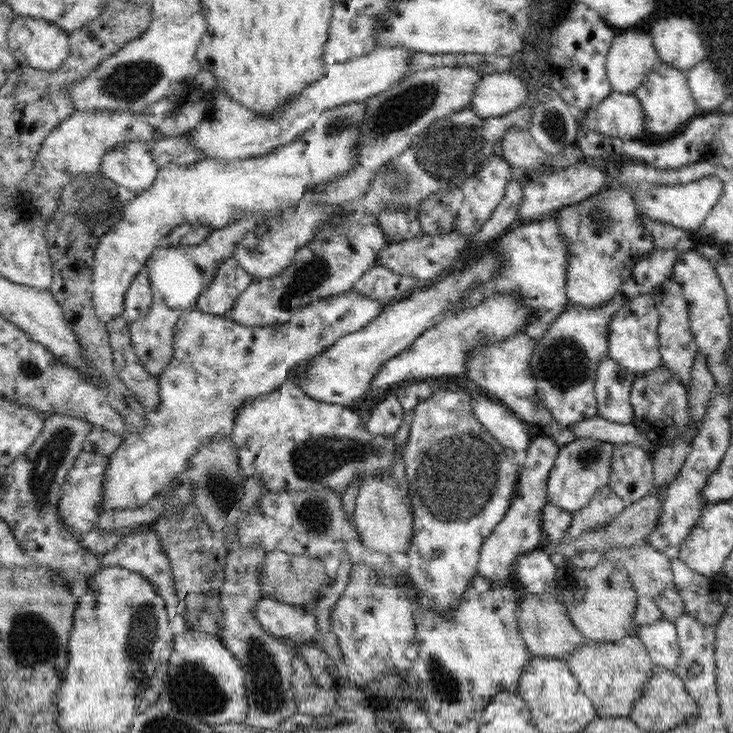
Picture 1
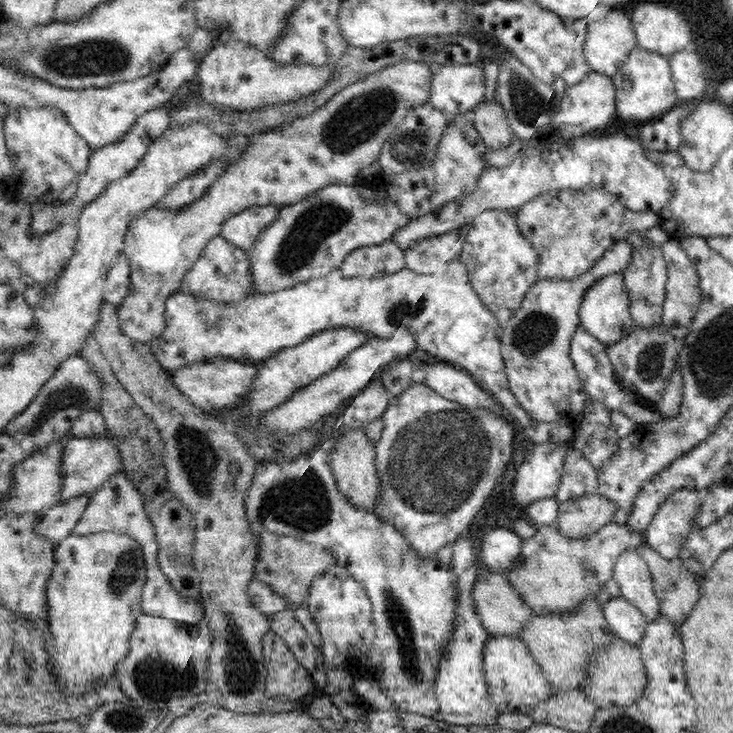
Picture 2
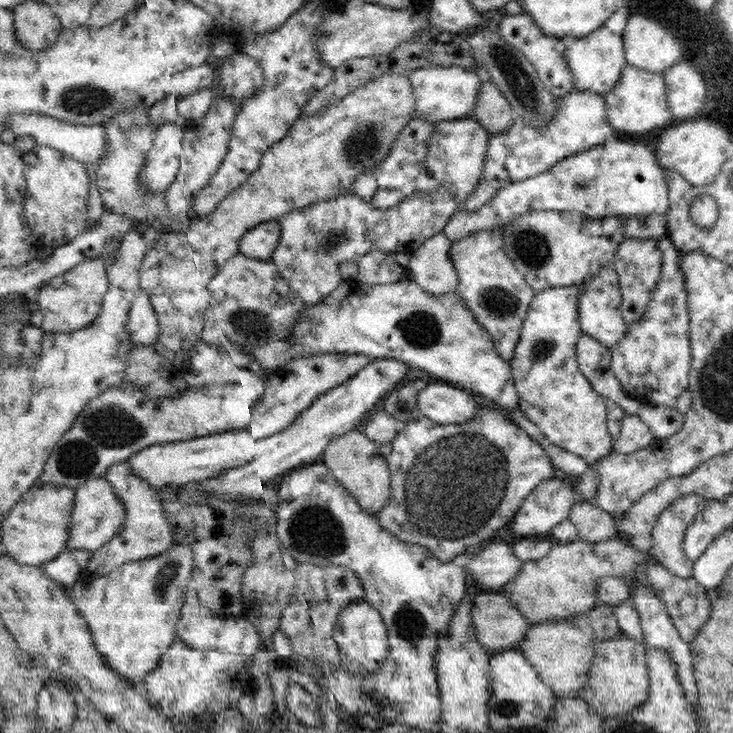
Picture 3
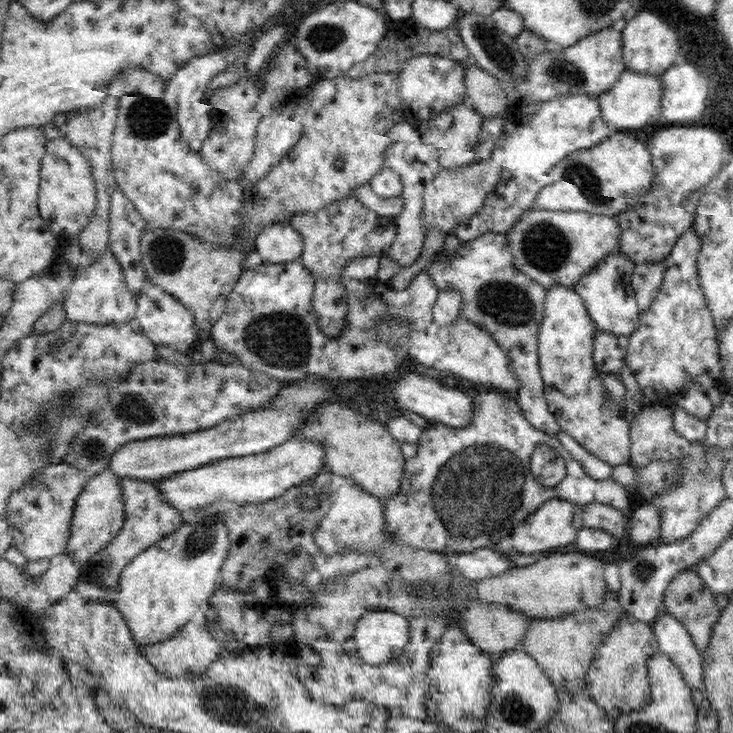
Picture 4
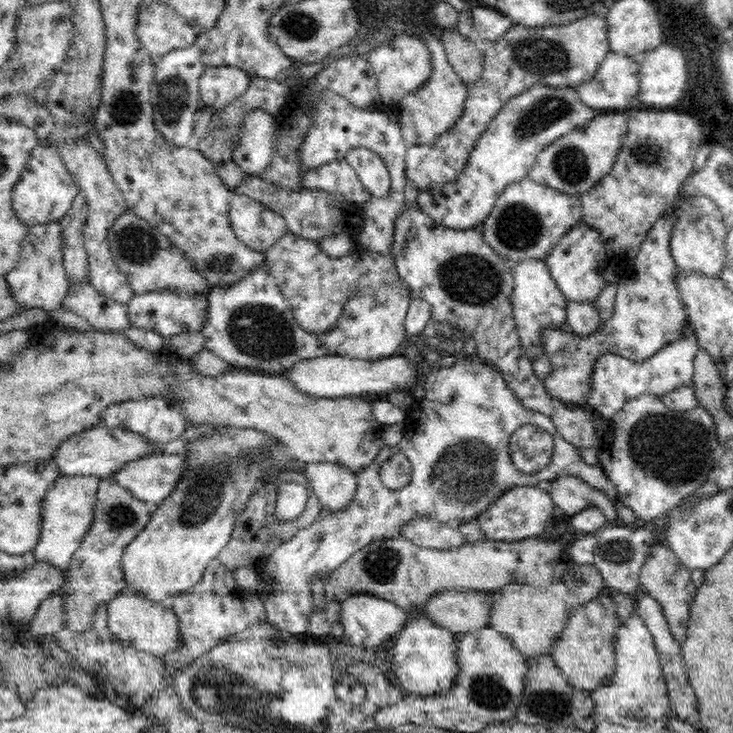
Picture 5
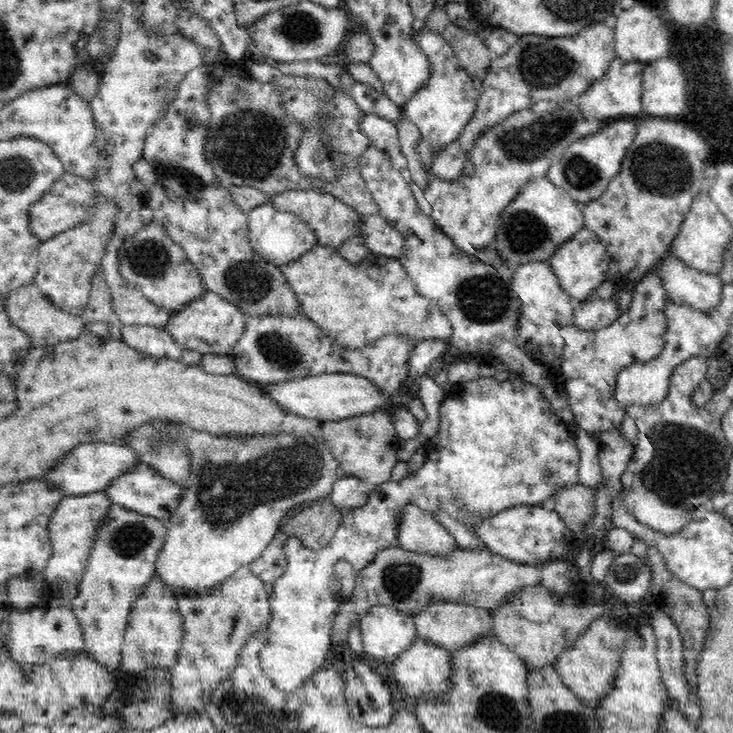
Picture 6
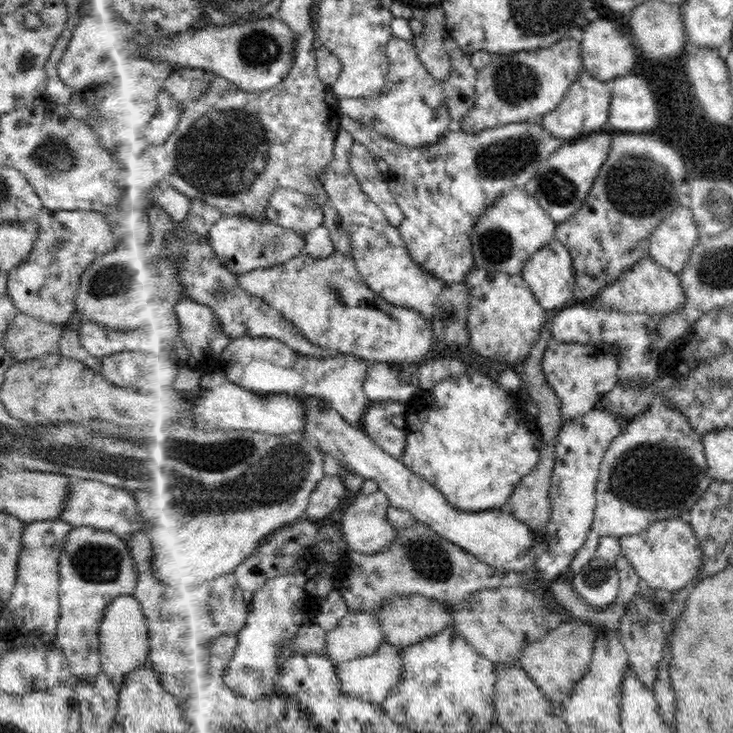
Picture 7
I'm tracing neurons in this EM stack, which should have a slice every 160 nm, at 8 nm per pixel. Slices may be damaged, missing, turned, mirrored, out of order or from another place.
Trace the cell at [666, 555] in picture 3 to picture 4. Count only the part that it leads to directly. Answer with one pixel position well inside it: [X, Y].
[699, 489]

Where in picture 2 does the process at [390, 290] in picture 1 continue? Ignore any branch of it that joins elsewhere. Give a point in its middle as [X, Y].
[376, 261]

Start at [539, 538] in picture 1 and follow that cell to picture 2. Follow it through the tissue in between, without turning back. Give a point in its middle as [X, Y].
[462, 682]

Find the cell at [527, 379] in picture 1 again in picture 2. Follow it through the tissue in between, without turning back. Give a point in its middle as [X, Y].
[436, 301]

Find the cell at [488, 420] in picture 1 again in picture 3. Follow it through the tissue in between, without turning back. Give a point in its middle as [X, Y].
[448, 405]

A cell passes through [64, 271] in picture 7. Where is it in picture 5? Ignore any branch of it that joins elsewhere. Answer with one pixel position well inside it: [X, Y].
[40, 280]

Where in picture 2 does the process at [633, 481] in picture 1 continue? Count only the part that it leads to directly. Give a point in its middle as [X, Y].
[596, 437]

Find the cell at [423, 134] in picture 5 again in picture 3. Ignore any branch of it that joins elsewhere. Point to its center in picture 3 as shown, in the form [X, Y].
[458, 153]

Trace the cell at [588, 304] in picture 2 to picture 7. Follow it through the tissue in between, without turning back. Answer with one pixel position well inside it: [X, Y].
[551, 274]

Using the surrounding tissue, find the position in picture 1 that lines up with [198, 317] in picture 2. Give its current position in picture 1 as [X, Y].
[222, 344]

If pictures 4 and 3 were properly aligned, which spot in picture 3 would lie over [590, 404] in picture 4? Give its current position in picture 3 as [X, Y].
[572, 400]

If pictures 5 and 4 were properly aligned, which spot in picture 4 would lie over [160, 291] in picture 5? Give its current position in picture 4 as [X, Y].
[182, 302]

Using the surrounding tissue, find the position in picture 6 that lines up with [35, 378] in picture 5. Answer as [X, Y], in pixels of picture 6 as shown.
[55, 392]

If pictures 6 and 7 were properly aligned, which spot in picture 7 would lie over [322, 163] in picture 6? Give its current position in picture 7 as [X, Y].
[286, 175]

